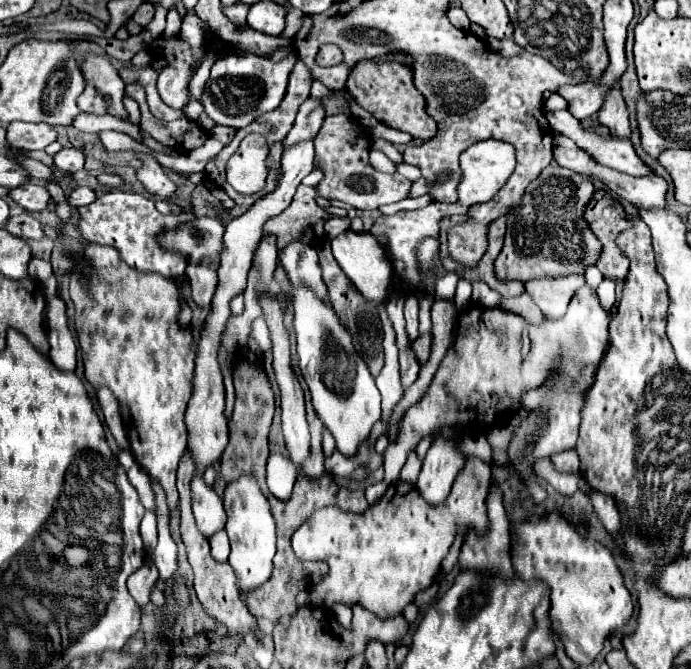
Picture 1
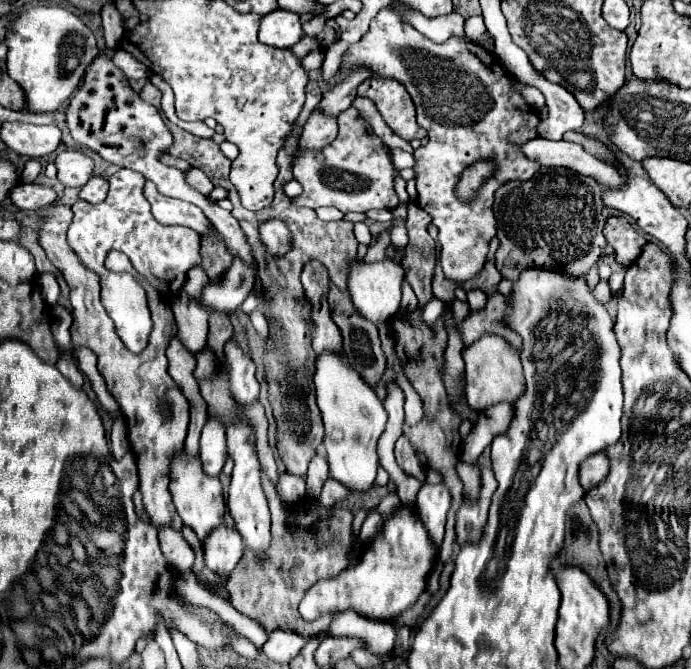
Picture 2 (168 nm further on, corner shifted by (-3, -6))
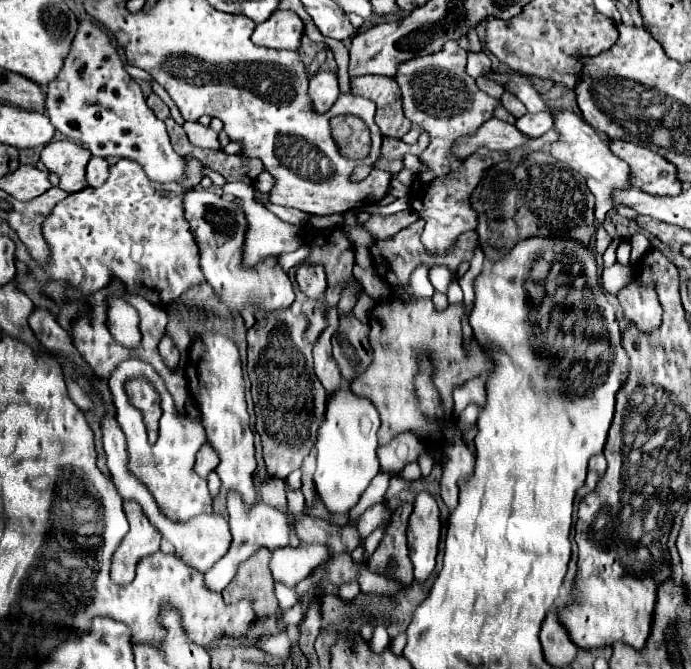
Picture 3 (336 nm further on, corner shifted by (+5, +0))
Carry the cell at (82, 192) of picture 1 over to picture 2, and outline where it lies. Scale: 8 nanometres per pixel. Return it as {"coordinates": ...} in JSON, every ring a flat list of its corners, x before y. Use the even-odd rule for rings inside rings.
{"coordinates":[[91,176,91,180,81,188,79,198,87,200,87,202,101,202,103,198,107,198,109,192,109,182,103,176]]}

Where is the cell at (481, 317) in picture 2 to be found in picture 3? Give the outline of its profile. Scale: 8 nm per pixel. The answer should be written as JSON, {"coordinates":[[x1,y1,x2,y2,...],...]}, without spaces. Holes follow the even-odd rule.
{"coordinates":[[397,298,381,300,371,310,369,342,373,346,373,362,363,374,351,380,351,390,369,398,377,408,381,416,379,444,387,444,399,432,413,432,439,444,439,436,435,430,431,430,435,422,423,418,423,414,419,414,419,406,415,406,415,370,419,350,427,350,431,354,431,362,435,362,435,378,431,382,435,382,435,388,443,398,443,410,447,410,447,414,453,412,453,390,491,368,487,352,483,346,479,346,479,342,475,342,475,338,471,338,469,346,463,344,463,314,465,304,453,304,443,312,437,312,431,300,403,304]]}

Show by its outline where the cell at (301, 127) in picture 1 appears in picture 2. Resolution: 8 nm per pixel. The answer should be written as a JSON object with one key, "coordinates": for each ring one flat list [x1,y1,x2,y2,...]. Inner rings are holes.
{"coordinates":[[361,66,361,68,353,70,345,80,341,80,341,82,335,84,329,92,323,94,323,98,321,98,321,102,319,102,317,108,323,108,323,112,327,112,327,114,331,114,331,116,341,114,341,112,347,110,347,108,351,106,351,102,355,100,355,96,357,96,357,86,359,86,363,80,371,78,371,76,373,76,373,70,371,70,371,68,363,68,363,66]]}

